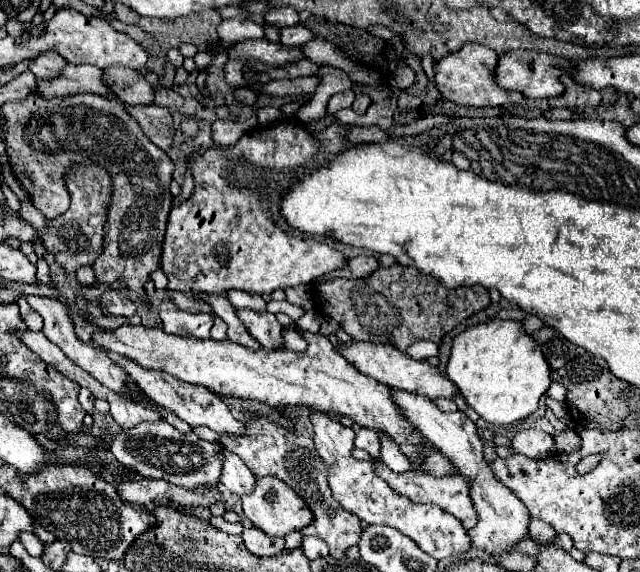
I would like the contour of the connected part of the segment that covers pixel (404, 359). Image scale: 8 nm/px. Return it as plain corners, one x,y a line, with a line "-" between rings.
348,342
344,348
338,350
344,354
344,358
354,364
360,372
366,372
368,376
374,376
374,380
382,380
382,384
390,384
390,388
400,388
406,392
422,394
428,398
454,398
458,396
458,388
454,388
454,382
448,380
444,374
438,372
432,364
426,360
416,360
404,352
400,352
394,346
388,344
372,344
372,342

